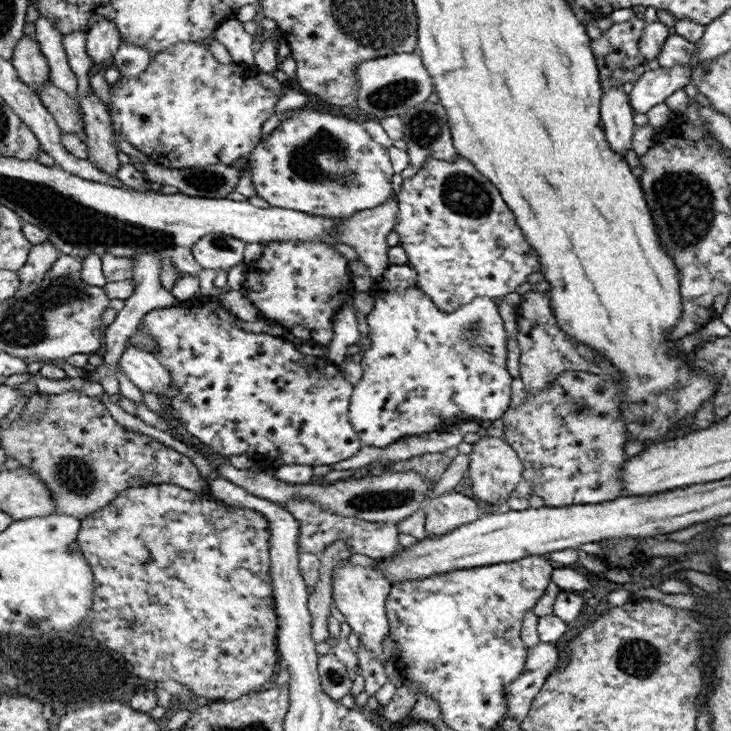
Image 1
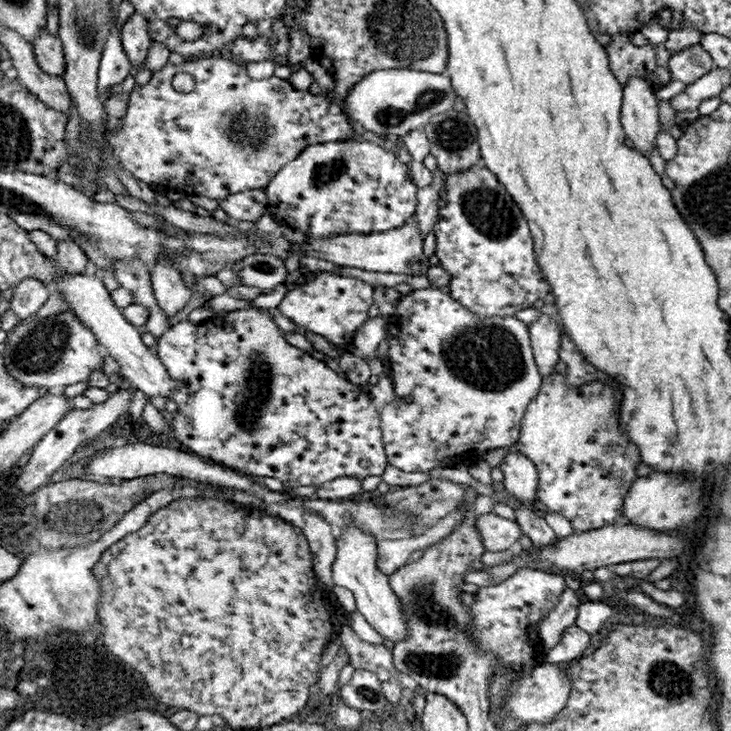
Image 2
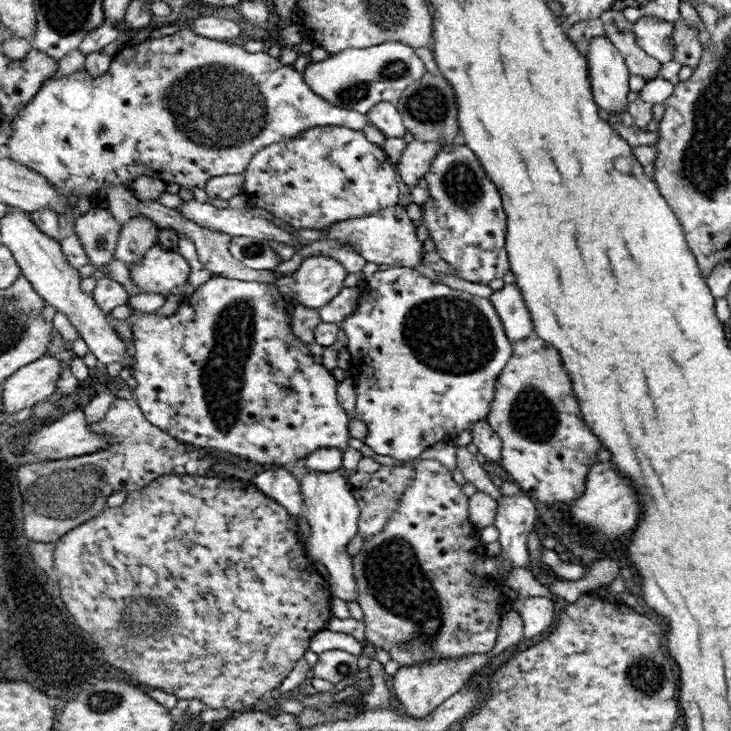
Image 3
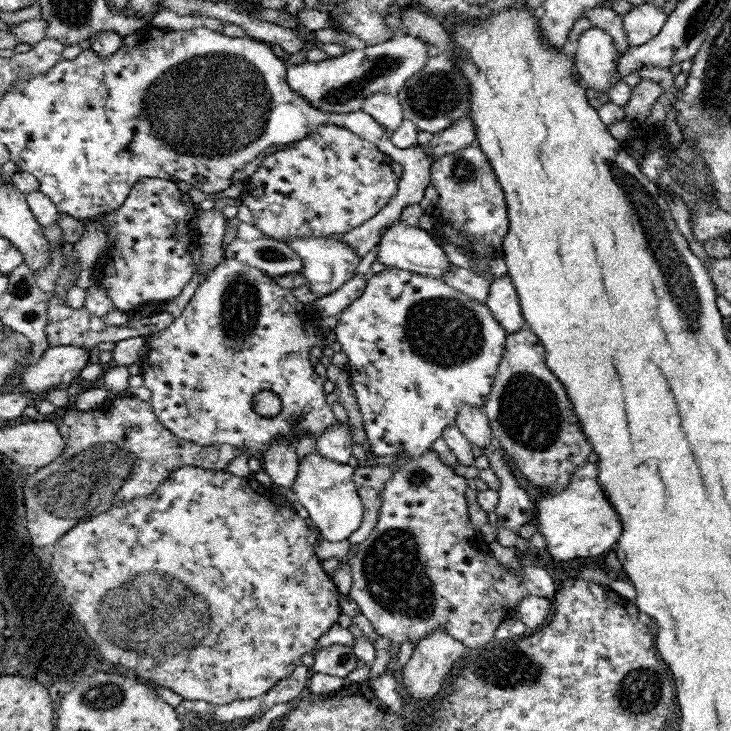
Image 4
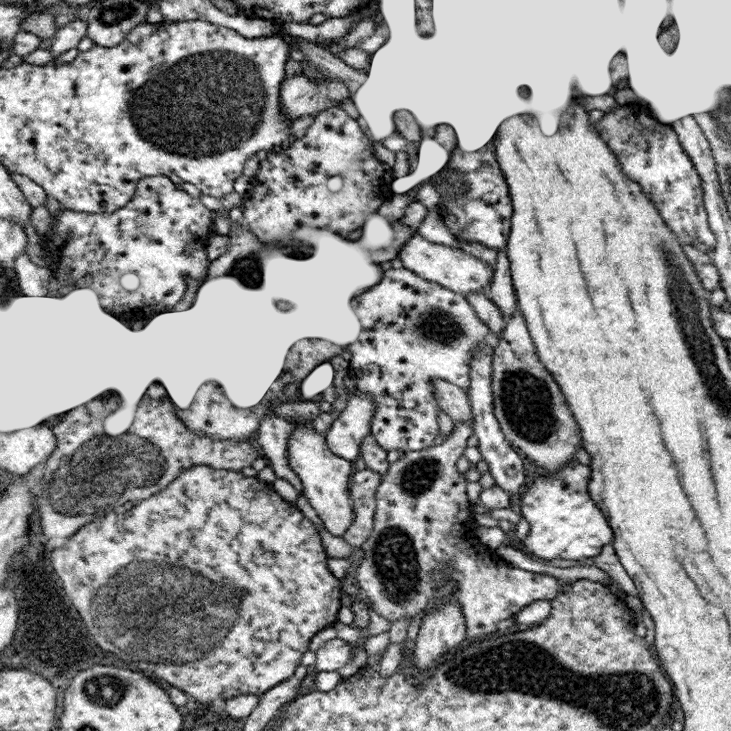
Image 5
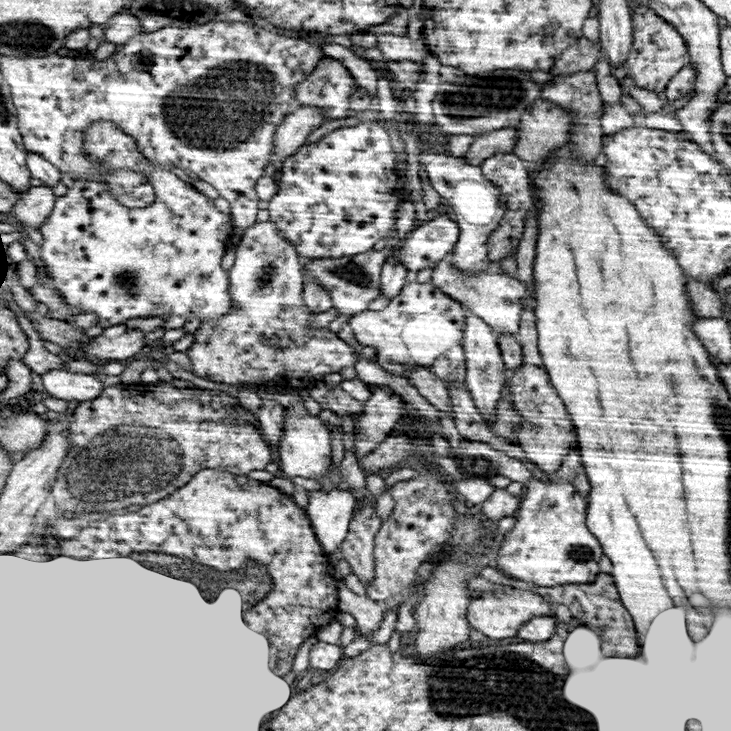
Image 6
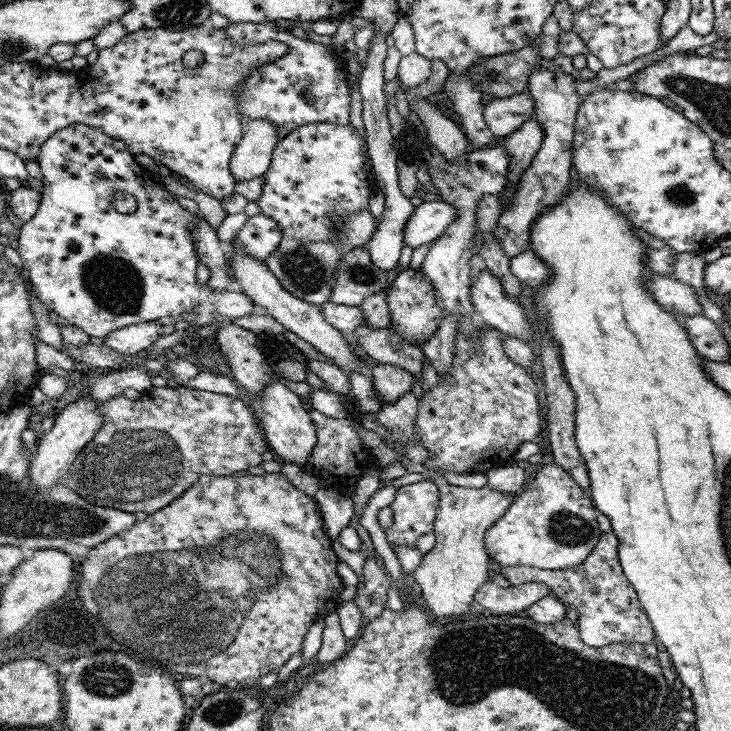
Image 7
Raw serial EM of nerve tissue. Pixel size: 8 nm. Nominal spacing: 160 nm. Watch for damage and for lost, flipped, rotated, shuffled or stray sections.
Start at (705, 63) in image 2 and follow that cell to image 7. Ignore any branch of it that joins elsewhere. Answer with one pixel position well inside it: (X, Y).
(623, 23)

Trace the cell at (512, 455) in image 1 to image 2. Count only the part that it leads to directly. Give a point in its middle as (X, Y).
(521, 477)

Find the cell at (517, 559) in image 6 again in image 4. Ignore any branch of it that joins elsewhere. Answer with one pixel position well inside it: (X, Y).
(582, 522)

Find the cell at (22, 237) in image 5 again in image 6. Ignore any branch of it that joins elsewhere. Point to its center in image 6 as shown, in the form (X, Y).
(33, 208)

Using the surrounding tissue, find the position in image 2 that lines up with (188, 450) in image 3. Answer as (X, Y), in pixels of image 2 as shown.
(215, 470)

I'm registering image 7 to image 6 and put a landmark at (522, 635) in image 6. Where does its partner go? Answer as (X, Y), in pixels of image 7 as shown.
(528, 614)

